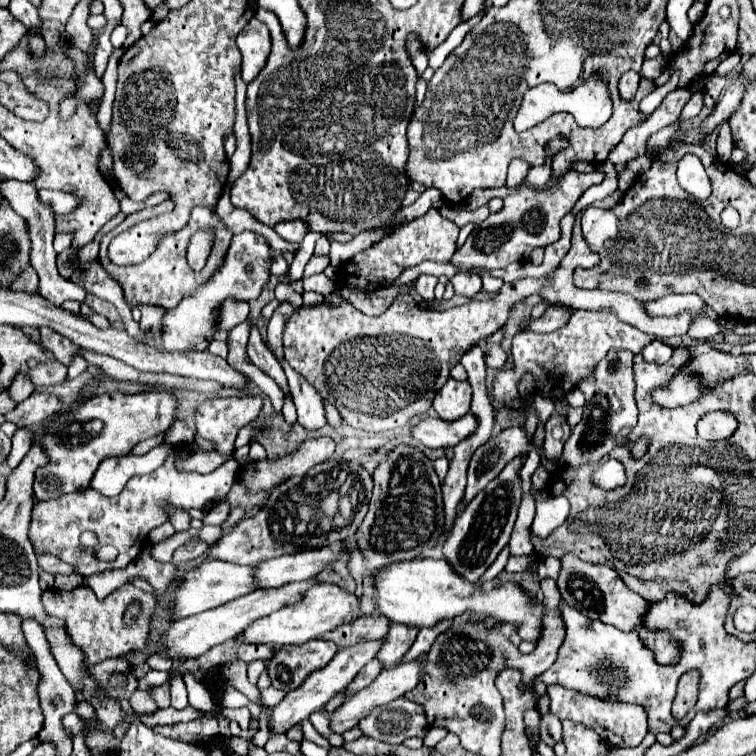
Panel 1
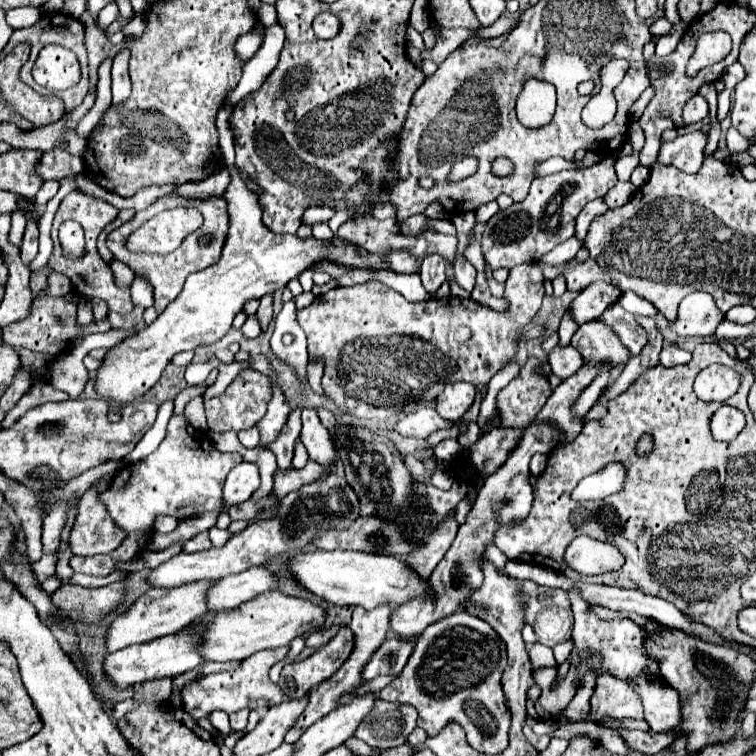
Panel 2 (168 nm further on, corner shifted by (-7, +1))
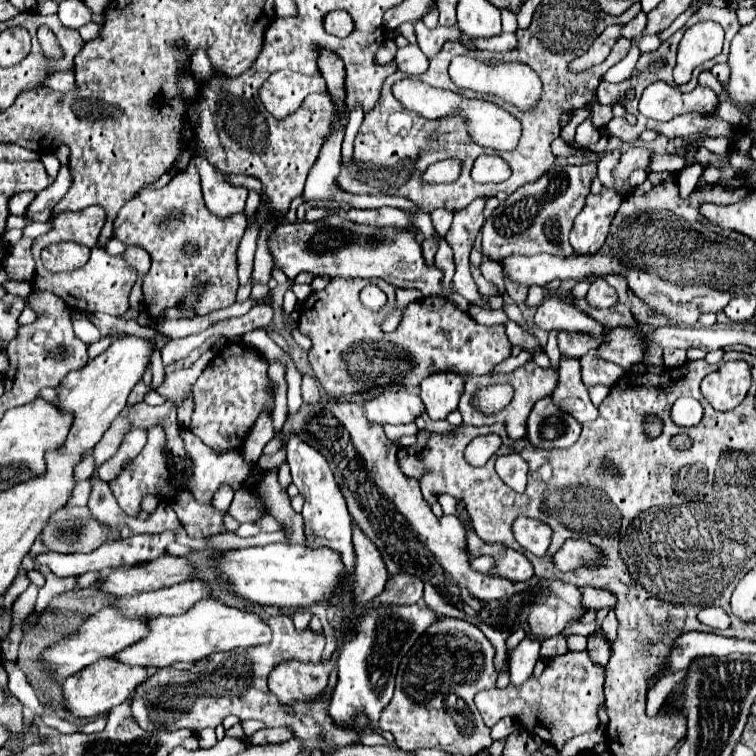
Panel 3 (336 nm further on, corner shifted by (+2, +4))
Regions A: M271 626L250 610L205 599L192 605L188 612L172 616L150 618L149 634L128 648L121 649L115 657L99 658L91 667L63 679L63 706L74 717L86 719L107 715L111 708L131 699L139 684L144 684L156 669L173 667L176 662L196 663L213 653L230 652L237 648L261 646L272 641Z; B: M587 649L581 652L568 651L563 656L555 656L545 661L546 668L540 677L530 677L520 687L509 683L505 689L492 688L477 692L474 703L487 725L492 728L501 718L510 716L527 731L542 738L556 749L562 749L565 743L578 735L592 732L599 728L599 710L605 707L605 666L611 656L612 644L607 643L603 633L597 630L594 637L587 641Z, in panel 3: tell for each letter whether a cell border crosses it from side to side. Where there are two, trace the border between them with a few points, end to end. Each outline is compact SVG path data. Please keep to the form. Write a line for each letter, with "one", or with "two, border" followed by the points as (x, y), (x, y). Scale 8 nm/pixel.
A: two, border (114, 658), (129, 666), (149, 666), (155, 669)
B: two, border (587, 648), (589, 655), (604, 667)

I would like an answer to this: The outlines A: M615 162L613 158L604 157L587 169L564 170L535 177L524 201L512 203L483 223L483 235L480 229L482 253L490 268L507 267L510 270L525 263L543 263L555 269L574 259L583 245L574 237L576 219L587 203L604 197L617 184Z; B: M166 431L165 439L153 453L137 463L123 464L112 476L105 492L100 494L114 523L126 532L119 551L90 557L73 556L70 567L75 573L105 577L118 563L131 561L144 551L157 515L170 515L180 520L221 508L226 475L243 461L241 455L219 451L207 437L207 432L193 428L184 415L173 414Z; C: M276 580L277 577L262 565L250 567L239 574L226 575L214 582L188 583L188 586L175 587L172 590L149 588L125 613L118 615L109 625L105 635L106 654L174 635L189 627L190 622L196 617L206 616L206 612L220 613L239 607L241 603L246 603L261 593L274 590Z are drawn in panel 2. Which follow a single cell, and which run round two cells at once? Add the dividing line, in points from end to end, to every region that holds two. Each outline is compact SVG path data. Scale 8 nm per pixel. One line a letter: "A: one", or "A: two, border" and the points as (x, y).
A: two, border (573, 237), (571, 236), (553, 246), (538, 262)
B: one
C: two, border (212, 582), (205, 591), (204, 603), (206, 611)

